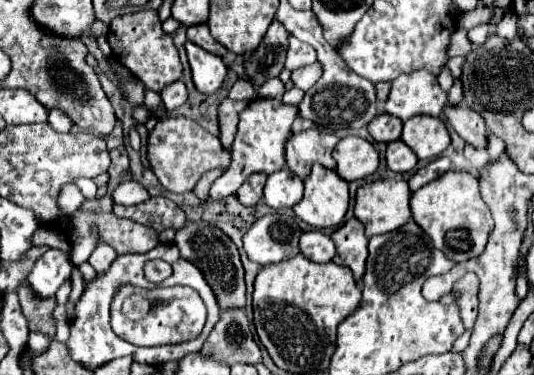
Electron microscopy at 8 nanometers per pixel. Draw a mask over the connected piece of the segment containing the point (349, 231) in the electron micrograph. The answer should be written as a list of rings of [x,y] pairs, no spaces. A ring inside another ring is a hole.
[[[353,217],[345,221],[333,235],[331,239],[335,241],[337,255],[333,257],[335,263],[345,265],[353,271],[355,281],[361,281],[365,273],[365,261],[367,261],[367,235],[363,231],[363,225]]]

